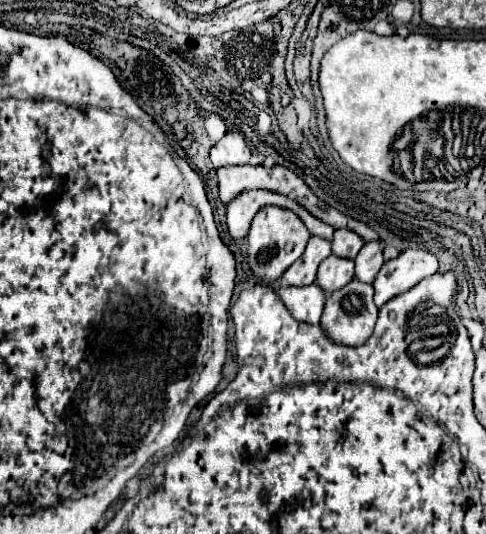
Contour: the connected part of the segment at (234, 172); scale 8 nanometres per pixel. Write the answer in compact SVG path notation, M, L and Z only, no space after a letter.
M243 164L243 166L221 166L221 168L217 170L217 178L219 178L221 202L225 202L225 204L229 204L229 202L231 202L239 192L243 192L243 190L265 188L265 190L273 190L273 192L279 192L279 194L285 194L285 196L297 200L297 202L303 204L313 216L317 216L319 220L331 224L333 228L349 228L349 230L357 232L365 242L379 238L379 234L377 234L371 226L367 226L365 222L359 222L359 220L355 220L355 218L351 218L351 216L345 216L345 214L337 212L335 208L327 206L321 198L317 198L317 196L311 192L311 188L309 188L293 170L289 170L289 168L285 168L285 166L271 166L271 168L251 166L251 164Z

